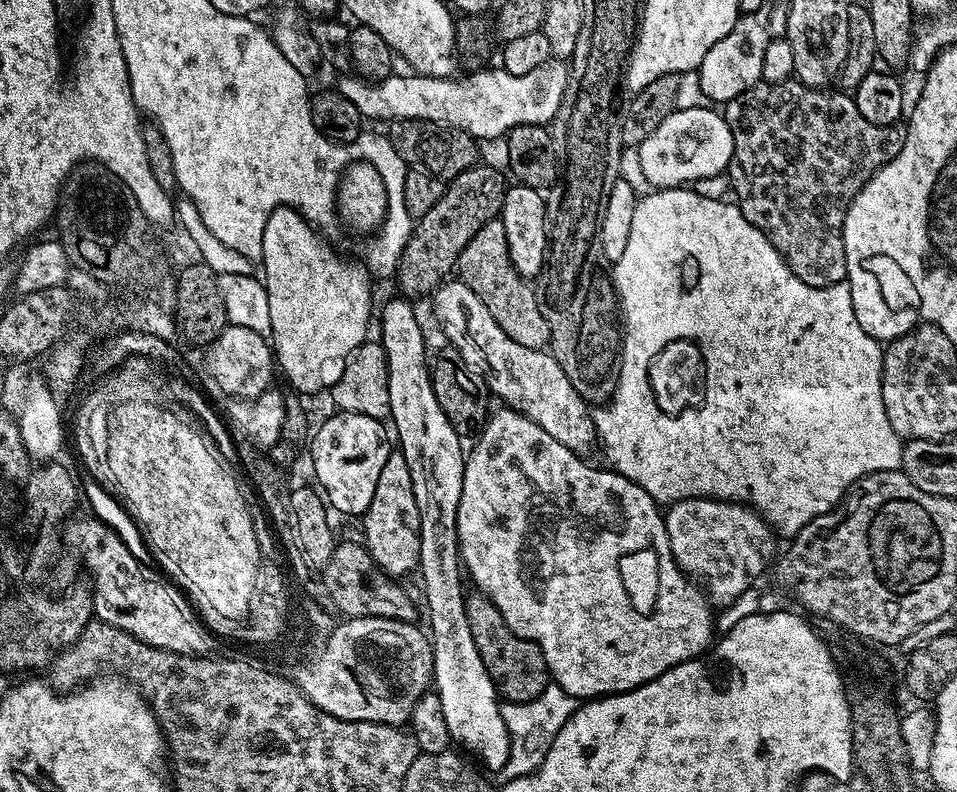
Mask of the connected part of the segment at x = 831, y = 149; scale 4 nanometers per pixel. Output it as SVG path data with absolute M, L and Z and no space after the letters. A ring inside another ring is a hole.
M789 78L777 84L761 82L755 84L750 90L738 94L738 98L729 100L722 108L723 118L729 124L730 132L733 135L733 156L727 166L726 176L732 179L732 188L736 191L736 196L734 196L735 203L739 204L744 217L754 227L766 234L768 241L779 250L780 256L788 263L794 275L802 278L802 282L806 282L806 286L814 286L815 288L825 288L826 286L845 283L846 250L844 249L844 219L848 213L850 202L859 194L862 186L866 186L869 178L876 172L879 172L881 166L886 161L893 160L898 154L898 150L902 150L902 142L906 142L906 134L908 133L907 127L900 122L886 126L868 122L862 116L853 97L847 91L835 91L811 88L795 78Z

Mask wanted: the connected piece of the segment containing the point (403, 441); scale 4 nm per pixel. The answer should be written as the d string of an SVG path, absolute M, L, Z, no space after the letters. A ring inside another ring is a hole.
M395 299L390 301L381 312L379 309L378 342L384 348L388 363L388 393L390 394L388 416L390 421L392 420L391 427L394 429L395 439L396 436L400 439L398 451L406 458L406 466L410 466L414 502L418 502L418 577L420 576L420 584L424 587L424 604L428 607L426 628L432 641L434 691L442 702L442 718L446 722L451 743L461 744L456 746L463 749L473 761L479 762L489 773L492 771L492 774L499 774L502 766L506 766L506 758L510 758L510 734L506 730L506 722L502 722L501 701L498 699L494 682L490 674L486 674L486 666L482 666L482 654L478 654L478 646L474 646L474 634L470 634L470 622L466 622L464 609L466 592L463 592L463 588L464 580L466 584L466 576L462 571L458 542L458 502L462 498L466 448L460 445L462 436L457 425L448 421L442 406L438 406L438 398L434 398L430 356L429 353L424 353L424 332L420 329L420 320L416 317L415 310L408 305L411 303L407 299Z

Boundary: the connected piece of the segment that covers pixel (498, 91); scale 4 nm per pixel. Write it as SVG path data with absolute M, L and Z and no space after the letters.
M553 58L547 64L530 70L530 74L510 74L502 66L481 67L466 80L461 78L436 79L433 76L393 74L385 80L361 80L355 74L339 77L338 91L346 102L358 106L361 117L368 120L425 120L443 128L467 132L477 141L507 137L508 131L519 124L553 123L562 106L563 96L570 85L568 68L563 59Z

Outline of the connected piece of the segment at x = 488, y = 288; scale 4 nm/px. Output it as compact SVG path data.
M500 219L486 222L470 242L462 250L458 261L458 276L470 290L490 310L494 322L506 330L518 346L527 348L549 347L550 326L546 326L546 318L542 318L542 310L538 310L538 298L535 287L524 280L518 270L514 270L514 262L510 262L510 250L506 246L506 229Z

